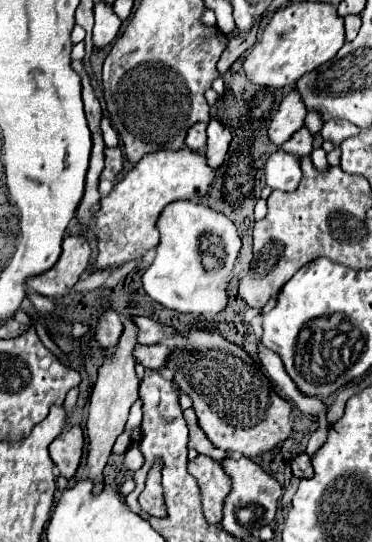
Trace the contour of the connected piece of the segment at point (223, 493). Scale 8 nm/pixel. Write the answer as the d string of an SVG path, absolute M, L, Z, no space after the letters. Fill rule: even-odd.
M197 455L193 461L189 461L189 473L199 485L207 523L219 525L223 519L223 499L227 497L227 491L231 491L231 479L227 479L217 461L205 455Z

